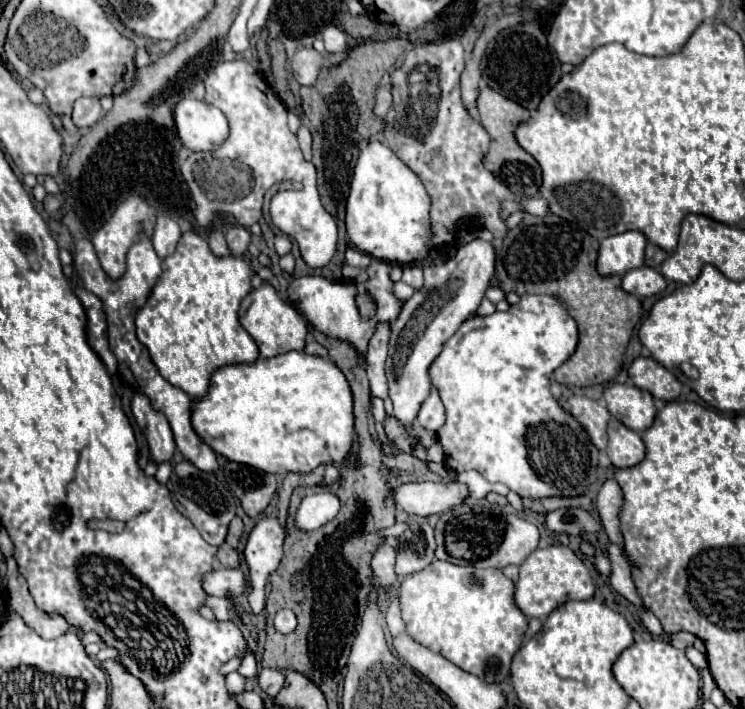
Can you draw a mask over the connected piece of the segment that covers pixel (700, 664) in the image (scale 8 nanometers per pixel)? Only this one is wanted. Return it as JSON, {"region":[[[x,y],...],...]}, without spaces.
{"region":[[[694,647],[686,649],[686,657],[690,659],[690,663],[692,663],[698,671],[706,669],[706,655],[704,655],[704,653],[700,653],[698,649],[694,649]]]}

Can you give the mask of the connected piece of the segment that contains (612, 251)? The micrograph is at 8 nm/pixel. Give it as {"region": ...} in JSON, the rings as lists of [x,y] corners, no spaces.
{"region":[[[626,231],[606,237],[598,251],[596,269],[600,275],[624,275],[644,263],[646,237],[640,231]]]}

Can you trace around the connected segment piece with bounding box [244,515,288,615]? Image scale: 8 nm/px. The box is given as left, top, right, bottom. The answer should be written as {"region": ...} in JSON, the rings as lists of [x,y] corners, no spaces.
{"region":[[[262,515],[248,535],[244,547],[244,559],[250,569],[250,577],[248,577],[250,591],[246,597],[256,615],[264,609],[266,581],[282,561],[282,545],[286,533],[288,529],[278,521],[278,517]]]}

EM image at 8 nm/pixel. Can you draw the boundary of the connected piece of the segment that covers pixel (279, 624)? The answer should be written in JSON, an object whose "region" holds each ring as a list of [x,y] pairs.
{"region":[[[278,611],[276,613],[276,629],[280,633],[292,633],[296,627],[296,617],[292,611]]]}

